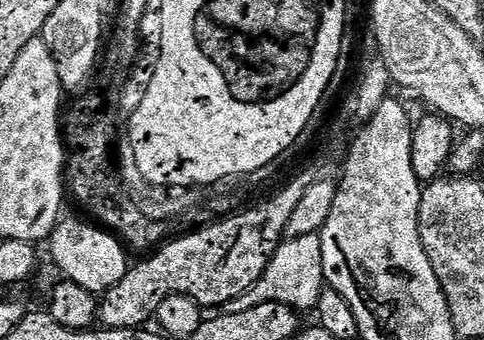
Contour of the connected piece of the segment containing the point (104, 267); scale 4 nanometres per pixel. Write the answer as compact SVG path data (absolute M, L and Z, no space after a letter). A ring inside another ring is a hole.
M62 219L53 229L47 241L47 247L53 251L53 260L64 279L83 286L83 290L94 294L103 294L131 267L125 261L126 245L114 233L96 223L84 224L81 220Z

